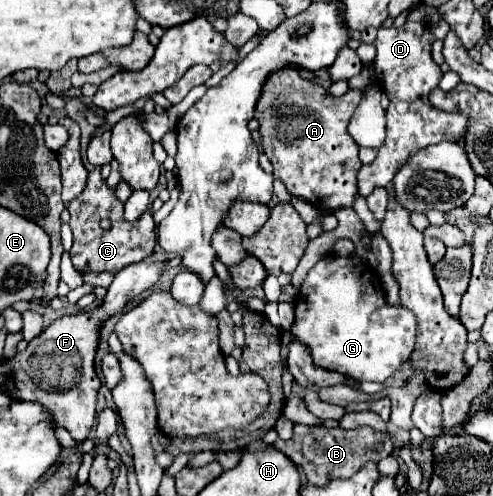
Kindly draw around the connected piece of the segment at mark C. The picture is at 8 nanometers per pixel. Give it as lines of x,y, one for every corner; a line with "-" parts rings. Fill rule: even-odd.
100,168
90,170
84,192
70,202
68,212
70,212
70,228
74,234
70,258
78,272
84,272
84,268
86,268
92,272
116,274
130,264
142,262
156,248
152,214
144,212
136,222
126,222
124,220
124,202
120,202
118,196
114,194
114,190
108,188
106,180
100,174
-
104,218
108,218
112,222
112,226
108,230
102,230
102,226
100,226
100,222

